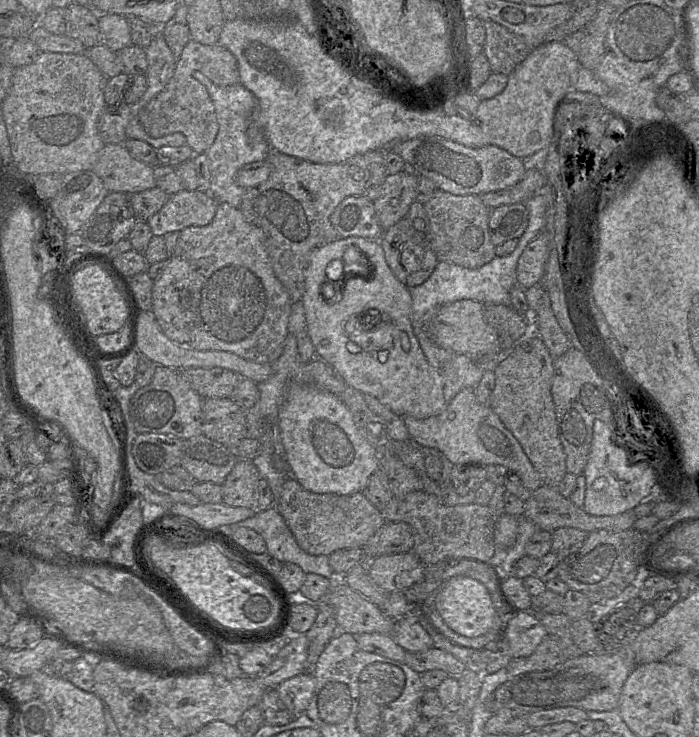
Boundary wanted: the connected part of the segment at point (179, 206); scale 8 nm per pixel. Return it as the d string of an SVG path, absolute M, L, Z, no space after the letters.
M181 190L146 222L152 234L164 237L190 226L206 226L214 218L218 202L201 190Z

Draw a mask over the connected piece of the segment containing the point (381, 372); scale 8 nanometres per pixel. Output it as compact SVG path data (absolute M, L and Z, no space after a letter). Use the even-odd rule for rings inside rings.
M351 236L339 237L334 242L326 244L315 250L310 258L309 266L305 272L304 293L301 298L306 317L305 330L309 335L315 348L316 356L327 363L348 387L375 397L380 403L387 406L392 412L402 416L412 416L417 419L426 419L441 414L447 407L443 394L443 379L441 375L427 361L419 340L413 327L412 297L405 283L400 282L388 266L384 250L379 240L369 240L362 237ZM355 254L370 257L375 266L378 259L379 276L375 276L371 264L359 265L353 260ZM327 281L335 283L335 298L325 300L321 293L321 285ZM377 309L387 313L394 323L393 346L388 350L365 351L349 340L345 333L347 320L357 315L360 316L364 310Z

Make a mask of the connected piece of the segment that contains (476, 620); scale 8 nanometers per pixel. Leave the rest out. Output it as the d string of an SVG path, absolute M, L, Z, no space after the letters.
M462 576L452 577L442 584L436 595L436 608L450 630L467 638L479 637L493 618L493 604L485 585Z

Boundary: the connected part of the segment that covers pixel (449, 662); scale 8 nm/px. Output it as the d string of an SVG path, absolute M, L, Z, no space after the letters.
M434 647L423 652L406 653L404 664L419 675L430 670L441 670L454 678L460 676L467 668L452 655Z

